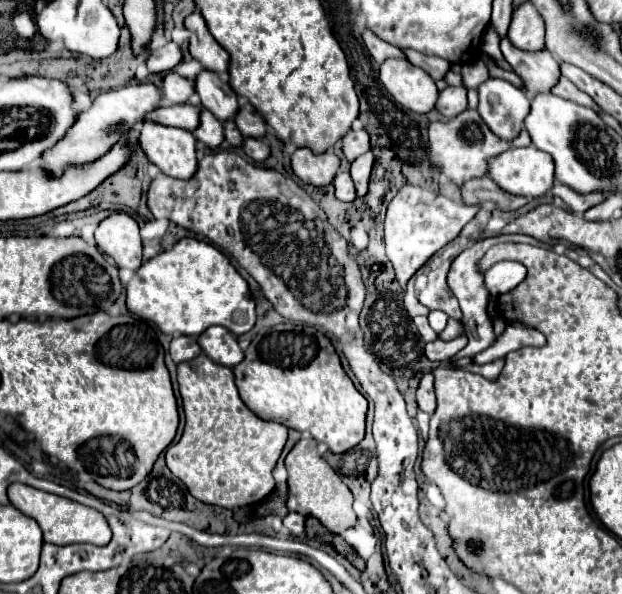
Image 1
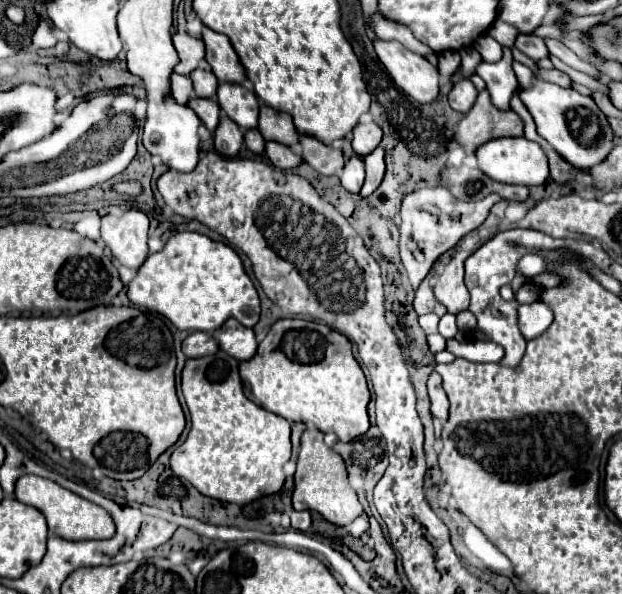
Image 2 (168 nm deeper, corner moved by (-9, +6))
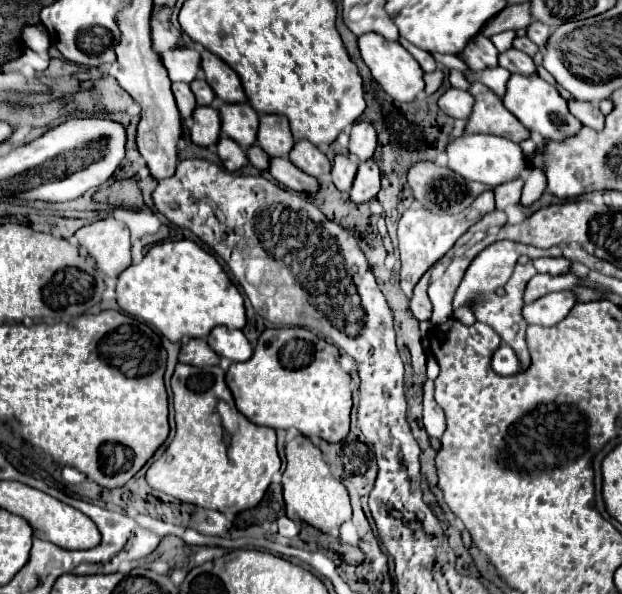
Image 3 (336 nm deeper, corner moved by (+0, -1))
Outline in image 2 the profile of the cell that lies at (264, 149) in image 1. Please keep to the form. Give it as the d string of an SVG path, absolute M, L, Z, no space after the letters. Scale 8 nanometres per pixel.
M275 141L265 143L265 155L279 169L295 169L301 163L301 157L291 147L275 143Z

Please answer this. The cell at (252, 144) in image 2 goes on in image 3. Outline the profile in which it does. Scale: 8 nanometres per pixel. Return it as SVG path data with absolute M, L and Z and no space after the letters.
M254 144L252 148L248 148L248 160L250 160L250 164L252 164L254 168L258 168L258 170L268 170L270 158L268 158L268 154L264 154L264 150L260 150L258 144Z

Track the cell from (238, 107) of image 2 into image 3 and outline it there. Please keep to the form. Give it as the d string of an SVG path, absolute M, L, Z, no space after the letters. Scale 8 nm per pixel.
M224 104L220 108L222 132L232 138L242 150L256 144L258 130L258 114L250 104Z

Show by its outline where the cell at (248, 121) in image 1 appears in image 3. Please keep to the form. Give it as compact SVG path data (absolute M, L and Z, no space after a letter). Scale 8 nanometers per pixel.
M260 116L258 144L268 156L288 156L294 146L288 118L284 116Z

